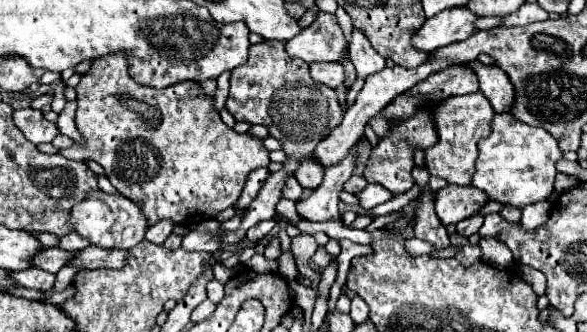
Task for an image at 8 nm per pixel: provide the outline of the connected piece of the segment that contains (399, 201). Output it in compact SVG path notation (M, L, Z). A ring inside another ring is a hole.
M415 184L412 189L404 194L394 196L390 201L380 204L370 210L368 213L375 216L382 216L404 208L412 199L416 199L420 194L420 187Z

